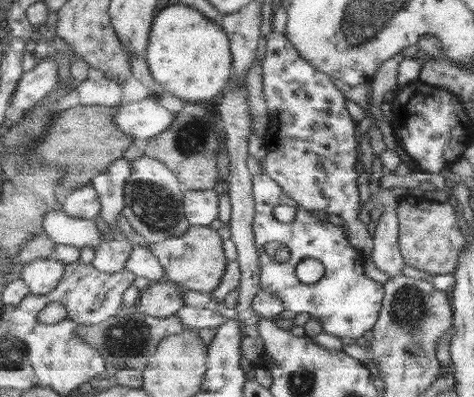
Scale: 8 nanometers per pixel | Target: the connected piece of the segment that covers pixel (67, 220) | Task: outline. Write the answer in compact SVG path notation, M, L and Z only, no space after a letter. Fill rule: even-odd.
M63 208L53 210L45 216L44 233L55 243L96 249L104 240L93 220L75 217Z

